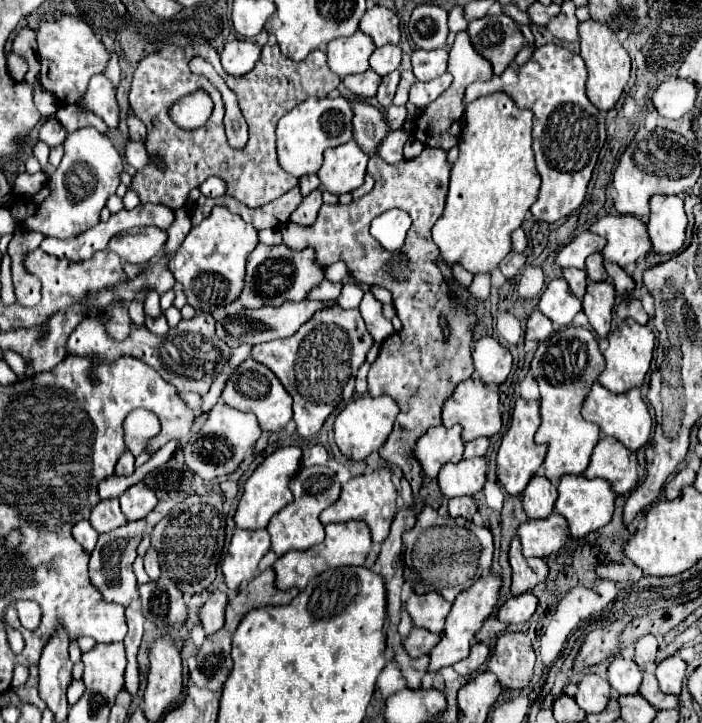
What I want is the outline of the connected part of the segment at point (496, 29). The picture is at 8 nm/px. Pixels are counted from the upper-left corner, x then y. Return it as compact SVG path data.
M509 15L473 19L467 27L475 49L491 61L493 73L501 75L523 49L525 39L519 25Z

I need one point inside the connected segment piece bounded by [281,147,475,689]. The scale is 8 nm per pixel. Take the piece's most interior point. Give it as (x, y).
(415, 367)

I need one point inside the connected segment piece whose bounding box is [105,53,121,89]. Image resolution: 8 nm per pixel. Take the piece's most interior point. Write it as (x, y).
(112, 72)

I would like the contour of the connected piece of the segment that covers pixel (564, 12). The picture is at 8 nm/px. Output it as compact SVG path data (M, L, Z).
M565 1L561 5L561 13L557 17L553 17L547 25L547 29L553 33L553 37L557 37L561 43L573 43L579 39L577 33L577 17L575 17L575 3L573 1Z

